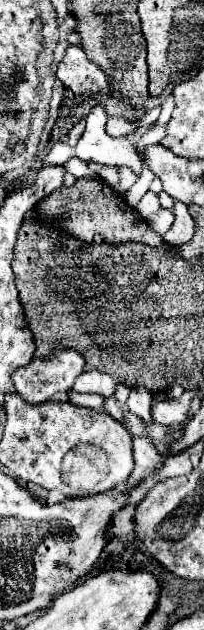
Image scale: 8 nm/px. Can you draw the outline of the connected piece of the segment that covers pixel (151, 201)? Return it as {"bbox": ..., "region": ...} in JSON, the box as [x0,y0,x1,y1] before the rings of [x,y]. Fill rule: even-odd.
{"bbox":[137,192,159,218],"region":[[[147,192],[147,194],[141,198],[141,202],[137,204],[137,210],[139,210],[139,214],[141,214],[143,218],[147,218],[147,216],[153,214],[155,210],[159,210],[159,200],[157,200],[157,196],[155,196],[153,192]]]}

